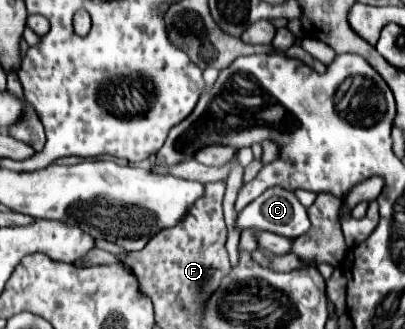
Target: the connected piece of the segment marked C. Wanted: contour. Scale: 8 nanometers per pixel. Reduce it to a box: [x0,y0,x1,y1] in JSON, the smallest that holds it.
[237,187,309,239]

